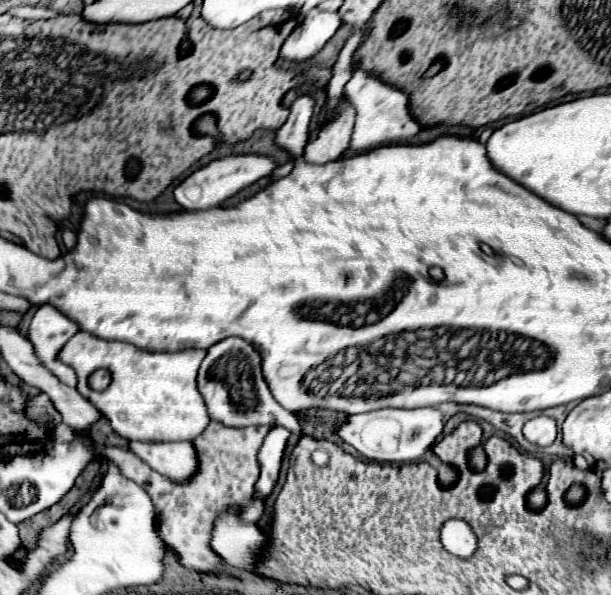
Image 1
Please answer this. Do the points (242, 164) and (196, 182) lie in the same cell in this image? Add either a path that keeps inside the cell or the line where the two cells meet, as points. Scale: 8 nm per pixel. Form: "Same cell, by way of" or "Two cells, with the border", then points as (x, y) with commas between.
Same cell, by way of (201, 176)

